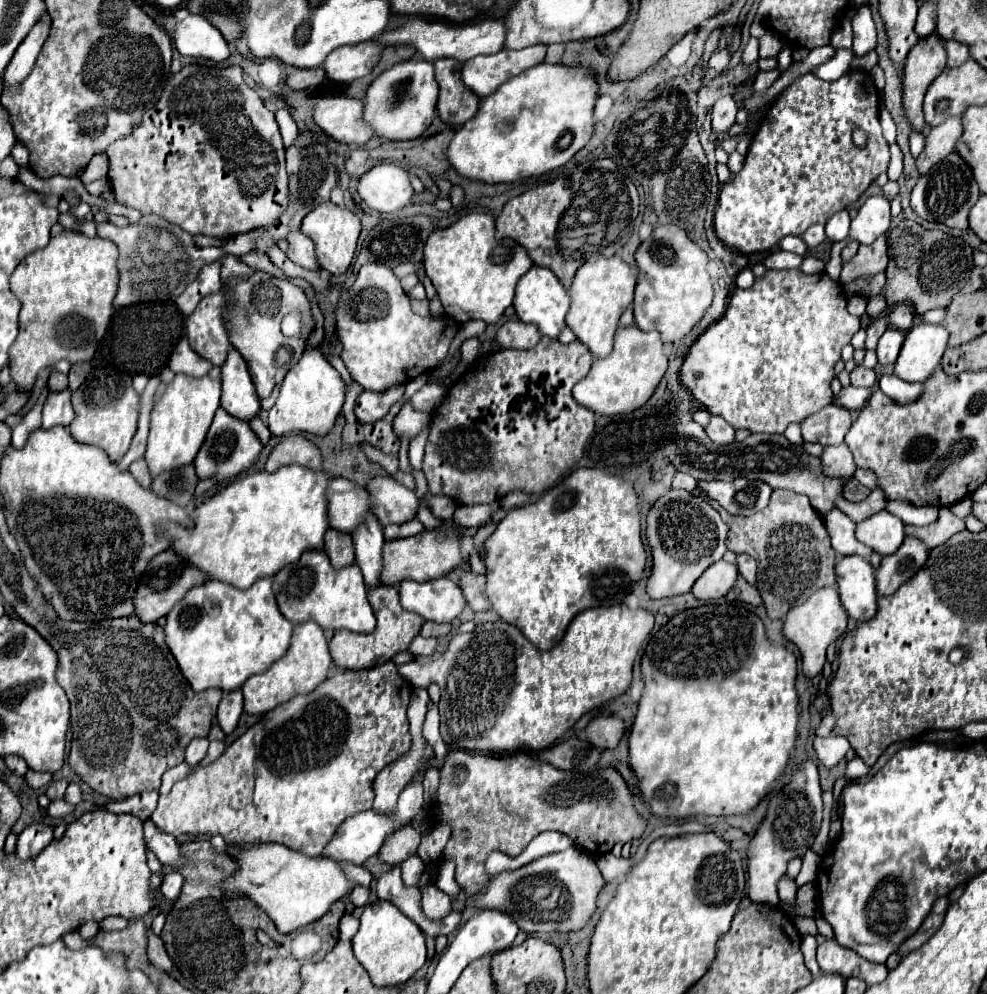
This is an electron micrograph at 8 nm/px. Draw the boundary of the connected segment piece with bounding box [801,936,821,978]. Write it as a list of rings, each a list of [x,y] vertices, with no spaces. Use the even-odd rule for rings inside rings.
[[[805,936],[803,942],[801,942],[801,952],[805,956],[805,966],[811,970],[813,978],[819,978],[821,976],[821,970],[817,966],[817,960],[815,960],[815,950],[817,950],[817,940],[815,936]]]

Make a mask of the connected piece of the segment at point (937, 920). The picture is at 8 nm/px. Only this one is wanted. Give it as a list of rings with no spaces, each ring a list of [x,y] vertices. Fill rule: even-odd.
[[[939,898],[939,900],[933,904],[933,908],[931,908],[931,912],[927,914],[927,918],[923,920],[921,928],[919,928],[911,938],[907,938],[905,944],[901,944],[899,952],[901,952],[901,954],[909,954],[909,952],[921,948],[921,944],[925,944],[925,942],[937,932],[937,928],[943,924],[947,906],[949,906],[949,900],[947,900],[947,898]]]

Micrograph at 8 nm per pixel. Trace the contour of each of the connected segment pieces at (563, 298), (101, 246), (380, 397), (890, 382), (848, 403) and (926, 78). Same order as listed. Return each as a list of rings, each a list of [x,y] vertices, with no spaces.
[[[533,266],[527,274],[521,276],[515,288],[515,298],[513,298],[513,308],[515,314],[521,322],[531,322],[537,324],[543,336],[557,338],[559,332],[565,328],[565,316],[569,312],[569,294],[565,288],[561,288],[561,282],[549,268]]]
[[[63,230],[61,234],[53,236],[43,250],[31,252],[19,264],[19,268],[11,274],[11,290],[21,302],[19,336],[9,348],[9,368],[17,388],[31,390],[39,370],[53,366],[59,360],[77,364],[93,358],[97,344],[113,316],[113,296],[117,292],[117,282],[117,246],[111,240],[103,240],[99,236],[87,238],[85,234],[71,230]]]
[[[395,384],[385,392],[369,392],[365,390],[357,400],[355,400],[355,416],[357,422],[361,424],[371,424],[381,420],[389,408],[403,398],[403,384]]]
[[[889,374],[889,376],[883,376],[881,382],[879,382],[879,388],[895,402],[899,404],[907,404],[907,402],[913,402],[917,400],[917,396],[923,392],[923,384],[909,384],[909,382],[903,382],[899,380],[897,376]]]
[[[847,386],[847,388],[841,388],[839,396],[835,398],[835,404],[837,406],[843,406],[847,410],[859,410],[865,406],[865,402],[869,400],[871,396],[871,390],[869,388],[855,388],[855,386]]]
[[[935,32],[919,38],[919,42],[907,54],[903,70],[903,108],[909,124],[915,130],[925,128],[923,96],[929,84],[945,70],[945,66],[945,40],[939,38]]]

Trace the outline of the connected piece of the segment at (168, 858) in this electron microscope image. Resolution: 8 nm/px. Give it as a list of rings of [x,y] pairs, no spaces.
[[[151,820],[143,822],[143,840],[145,840],[145,846],[157,856],[157,860],[163,866],[167,866],[167,864],[181,866],[181,864],[185,864],[187,858],[181,856],[179,842],[171,834],[161,832]]]

